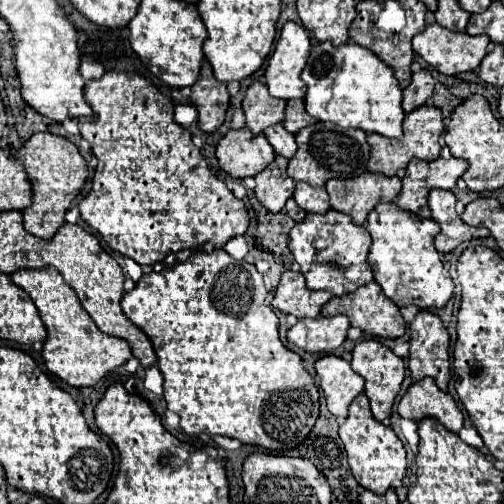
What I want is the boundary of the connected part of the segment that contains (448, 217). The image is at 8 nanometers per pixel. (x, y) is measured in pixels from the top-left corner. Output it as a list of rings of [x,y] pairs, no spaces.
[[[442,189],[430,191],[428,205],[432,211],[432,219],[440,225],[440,233],[436,235],[436,249],[440,253],[450,253],[464,241],[482,239],[490,235],[488,229],[470,227],[460,219],[460,215],[454,209],[456,197],[452,191],[442,191]]]

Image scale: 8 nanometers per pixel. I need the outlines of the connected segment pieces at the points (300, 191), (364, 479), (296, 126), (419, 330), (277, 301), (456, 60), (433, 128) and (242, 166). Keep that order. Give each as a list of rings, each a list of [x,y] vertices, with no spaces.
[[[296,183],[294,201],[306,213],[326,213],[330,209],[328,193],[324,187],[312,187],[306,183]]]
[[[360,393],[352,401],[350,415],[340,425],[340,439],[342,439],[344,449],[348,453],[348,463],[350,463],[352,475],[356,477],[356,481],[364,489],[370,489],[370,491],[382,495],[392,485],[400,483],[406,477],[406,467],[408,465],[406,465],[406,449],[404,449],[404,445],[396,437],[392,427],[386,427],[386,425],[382,425],[380,421],[376,421],[372,417],[368,397],[364,393]]]
[[[290,99],[288,101],[288,107],[286,107],[286,119],[284,119],[284,127],[290,131],[290,133],[298,133],[300,129],[304,129],[306,125],[310,123],[316,123],[318,119],[316,117],[310,117],[304,109],[304,99]]]
[[[420,311],[410,323],[410,357],[408,369],[412,381],[432,377],[442,391],[448,391],[450,381],[450,335],[440,317],[430,311]]]
[[[284,271],[280,277],[280,283],[274,291],[272,307],[282,313],[292,313],[298,319],[302,317],[318,317],[324,303],[328,303],[332,295],[326,291],[310,291],[304,285],[302,273],[296,271]]]
[[[428,25],[422,33],[418,33],[412,39],[412,47],[414,51],[428,63],[432,65],[438,73],[442,75],[458,75],[458,73],[466,73],[466,71],[474,71],[482,59],[488,53],[490,47],[490,39],[486,35],[478,35],[472,37],[468,33],[454,33],[442,25]]]
[[[424,105],[424,107],[420,107],[420,109],[412,111],[412,113],[406,113],[404,137],[400,137],[400,139],[386,139],[386,137],[380,137],[378,133],[370,133],[368,135],[368,143],[370,143],[372,151],[370,151],[368,171],[392,177],[398,171],[406,169],[410,159],[414,159],[414,157],[424,159],[424,161],[434,161],[440,155],[440,149],[442,149],[440,147],[440,135],[444,131],[442,119],[444,119],[444,115],[442,115],[442,111],[438,107]]]
[[[230,129],[218,143],[216,147],[216,157],[220,163],[220,169],[224,173],[228,173],[234,179],[246,179],[246,177],[254,177],[260,171],[264,171],[272,161],[274,161],[274,149],[268,143],[268,139],[264,135],[252,135],[250,129]]]

